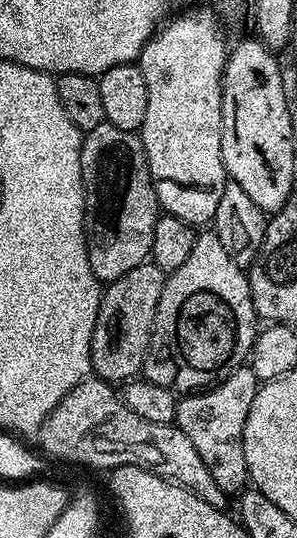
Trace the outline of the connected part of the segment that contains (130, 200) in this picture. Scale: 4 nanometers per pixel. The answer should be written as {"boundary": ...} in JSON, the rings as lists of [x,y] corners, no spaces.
{"boundary":[[[104,123],[84,133],[81,173],[85,183],[85,245],[95,278],[108,282],[150,259],[151,238],[159,215],[147,154],[136,132]]]}

